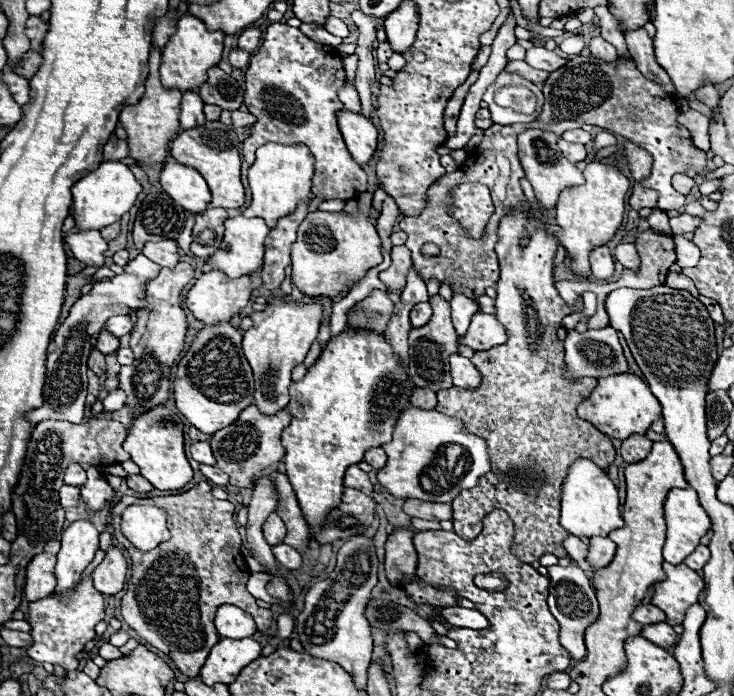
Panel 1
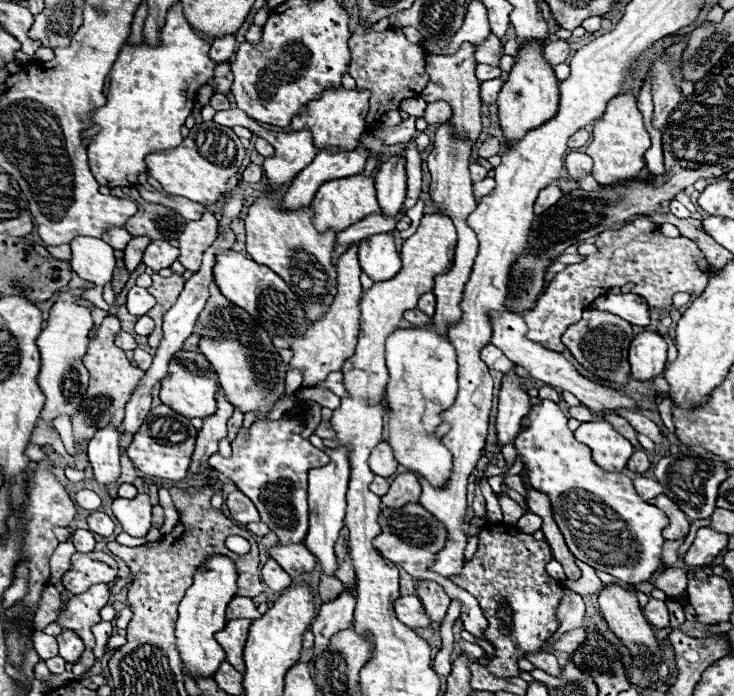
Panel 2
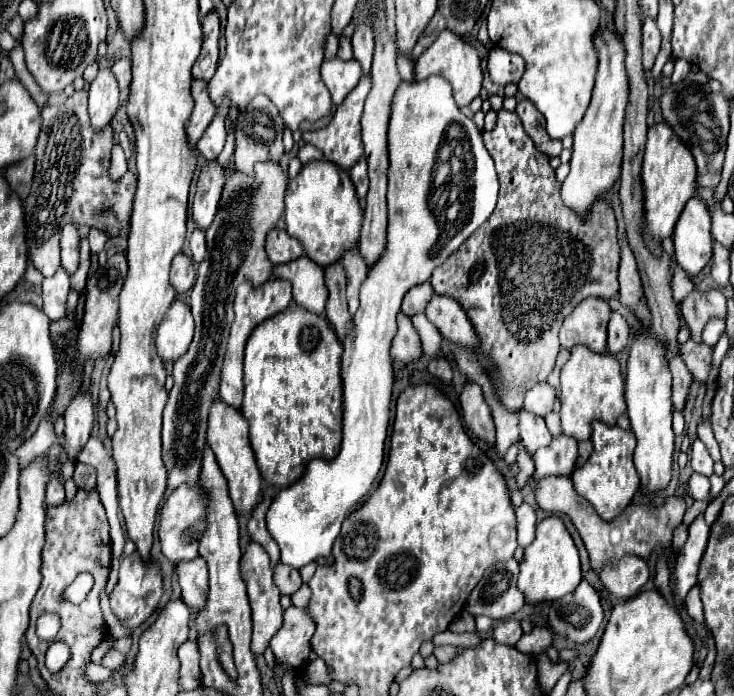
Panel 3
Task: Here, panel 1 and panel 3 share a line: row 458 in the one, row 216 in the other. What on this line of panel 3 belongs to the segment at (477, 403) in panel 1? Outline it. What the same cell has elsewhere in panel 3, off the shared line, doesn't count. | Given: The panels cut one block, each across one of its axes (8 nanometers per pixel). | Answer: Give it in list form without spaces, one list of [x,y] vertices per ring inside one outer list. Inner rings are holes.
[[[500,110],[498,112],[498,124],[492,132],[482,132],[484,134],[484,144],[488,148],[488,152],[492,154],[494,162],[496,162],[496,170],[498,170],[498,178],[500,178],[500,196],[498,196],[498,204],[496,204],[496,210],[492,212],[492,216],[456,250],[452,252],[452,256],[448,256],[448,260],[436,268],[436,272],[432,274],[430,282],[432,282],[432,288],[434,292],[438,294],[446,294],[446,296],[452,296],[454,300],[458,300],[464,308],[464,312],[468,314],[470,322],[472,322],[472,328],[474,332],[478,334],[480,338],[480,358],[486,360],[486,362],[492,362],[492,364],[486,364],[488,368],[492,368],[498,378],[496,382],[500,384],[500,394],[502,394],[502,402],[506,408],[510,410],[520,410],[522,408],[522,402],[524,402],[524,394],[538,382],[544,382],[546,376],[552,372],[554,368],[554,360],[560,352],[560,342],[558,342],[558,330],[564,322],[564,318],[574,310],[576,304],[580,304],[584,298],[588,296],[598,296],[598,298],[604,298],[604,300],[610,300],[612,296],[618,294],[618,264],[620,264],[620,248],[618,248],[618,240],[616,240],[616,220],[614,220],[614,212],[612,208],[604,202],[604,200],[598,200],[592,208],[592,214],[590,218],[582,220],[578,218],[570,208],[564,206],[564,202],[560,200],[560,182],[556,178],[556,172],[554,168],[550,166],[550,158],[544,156],[532,142],[532,138],[526,134],[526,130],[522,128],[522,122],[518,118],[516,112],[508,112],[508,110]]]

